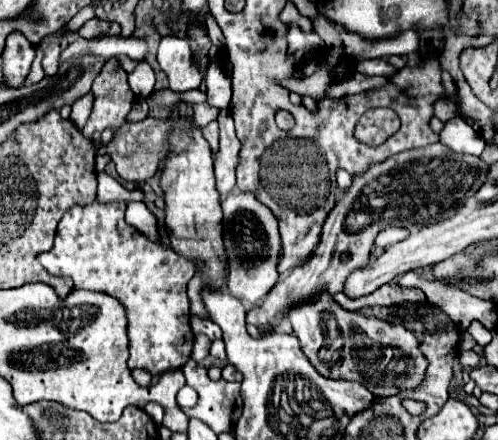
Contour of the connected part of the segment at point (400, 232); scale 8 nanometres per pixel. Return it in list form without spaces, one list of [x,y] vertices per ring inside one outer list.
[[[389,226],[376,236],[374,244],[379,247],[390,246],[404,240],[409,234],[406,228]]]

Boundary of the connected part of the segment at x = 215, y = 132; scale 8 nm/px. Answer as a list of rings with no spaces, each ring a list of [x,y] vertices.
[[[217,122],[207,124],[201,132],[203,132],[205,140],[211,144],[211,150],[213,150],[213,152],[217,152],[217,148],[219,148],[219,128],[217,128]]]

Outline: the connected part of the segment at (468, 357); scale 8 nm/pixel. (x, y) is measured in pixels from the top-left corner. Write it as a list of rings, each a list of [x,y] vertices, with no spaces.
[[[461,350],[458,357],[463,367],[476,368],[481,361],[481,356],[473,350]]]

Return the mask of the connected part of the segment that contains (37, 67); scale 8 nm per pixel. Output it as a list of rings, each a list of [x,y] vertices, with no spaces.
[[[37,50],[37,56],[35,56],[33,64],[31,64],[31,72],[29,72],[25,84],[37,84],[37,82],[43,80],[45,74],[43,74],[43,68],[41,68],[41,58],[43,58],[43,50]]]

